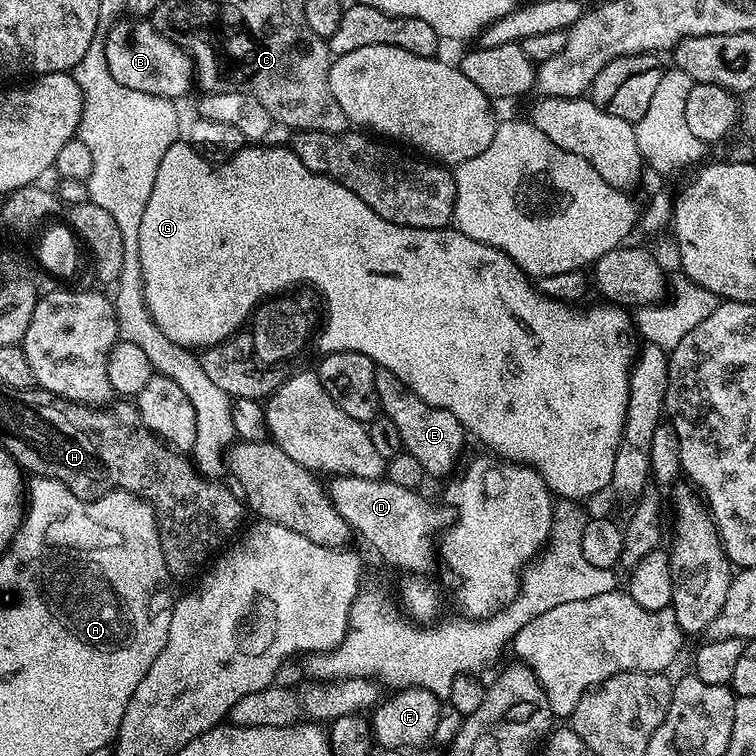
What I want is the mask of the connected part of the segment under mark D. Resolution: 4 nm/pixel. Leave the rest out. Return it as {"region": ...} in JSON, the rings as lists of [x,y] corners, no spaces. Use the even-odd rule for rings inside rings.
{"region":[[[334,476],[327,481],[326,489],[334,507],[337,508],[342,518],[346,520],[357,537],[361,536],[382,559],[388,564],[393,564],[396,568],[406,568],[412,574],[424,574],[424,571],[434,560],[434,540],[428,535],[439,529],[440,516],[420,497],[419,491],[411,492],[403,486],[394,486],[386,478],[371,480],[370,478],[354,478],[353,476]]]}

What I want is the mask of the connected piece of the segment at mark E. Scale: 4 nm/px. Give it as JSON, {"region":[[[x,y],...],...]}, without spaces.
{"region":[[[377,368],[374,374],[374,390],[378,390],[378,402],[382,415],[394,422],[398,434],[402,434],[404,451],[414,454],[418,462],[422,462],[425,473],[429,477],[444,476],[456,464],[456,455],[464,448],[466,433],[464,427],[450,414],[450,410],[442,410],[422,402],[418,394],[414,394],[404,385],[402,380],[394,378],[390,370]]]}

